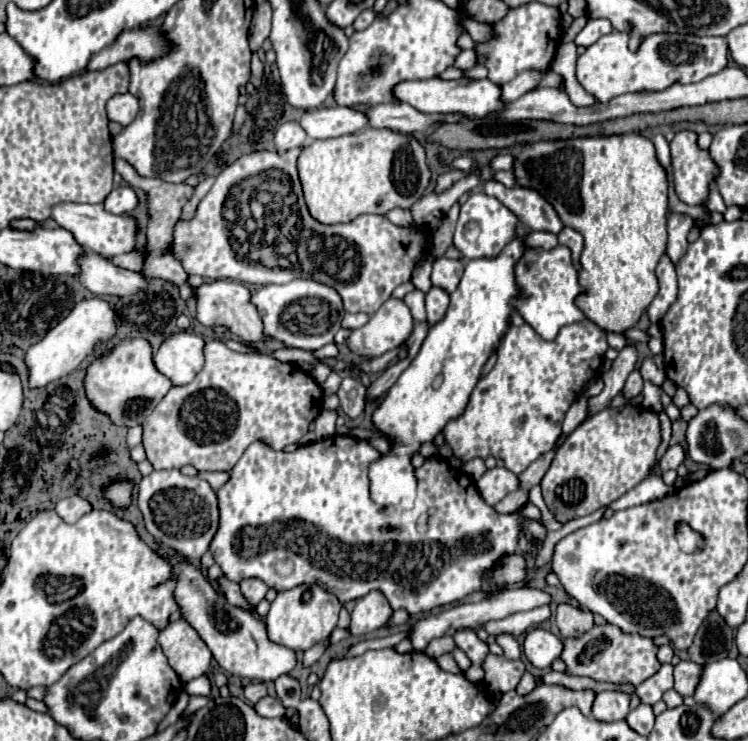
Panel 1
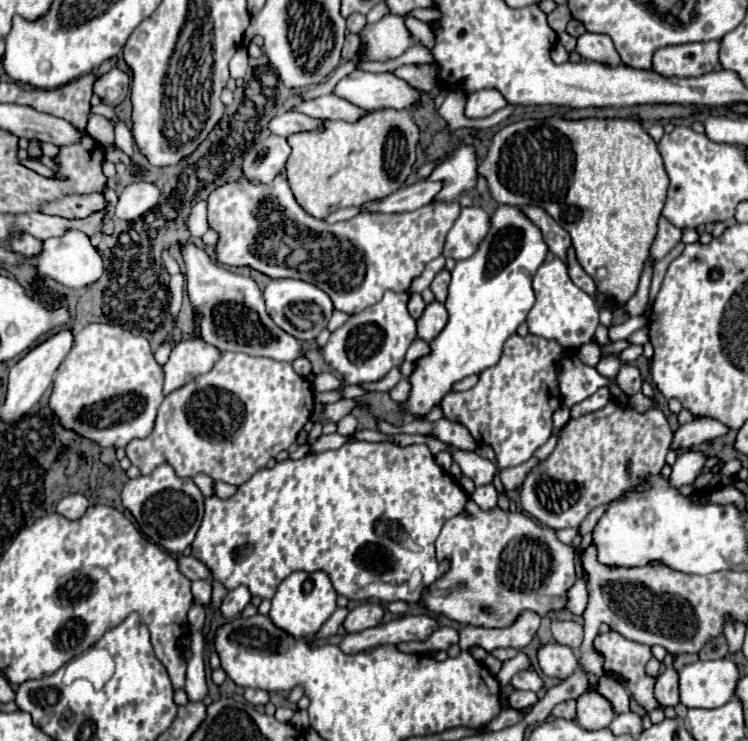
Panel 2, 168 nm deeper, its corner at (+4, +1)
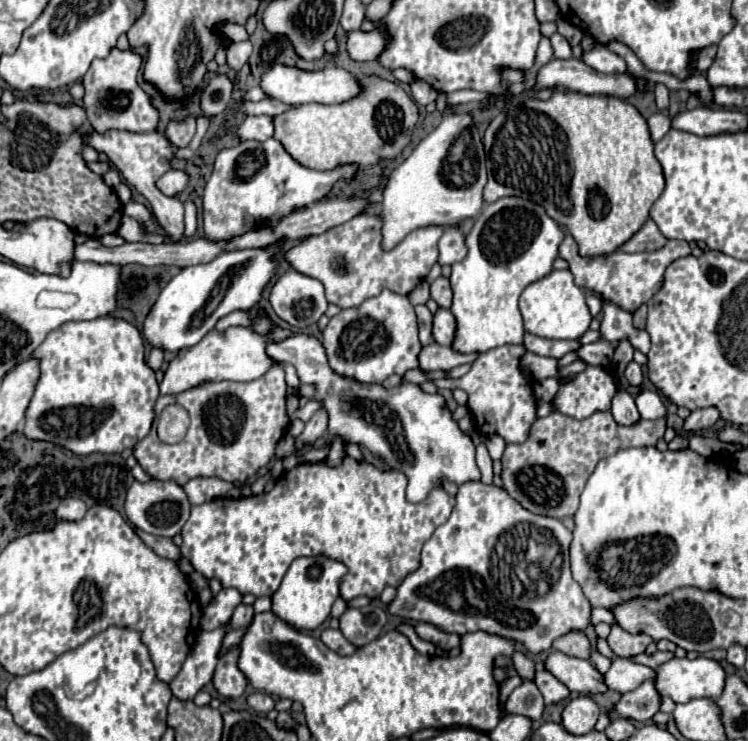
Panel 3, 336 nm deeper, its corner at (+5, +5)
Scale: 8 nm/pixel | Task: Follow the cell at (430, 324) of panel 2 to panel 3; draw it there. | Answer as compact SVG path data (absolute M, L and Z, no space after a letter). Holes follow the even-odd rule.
M439 308L433 316L433 338L441 346L451 346L455 338L455 316L449 310Z

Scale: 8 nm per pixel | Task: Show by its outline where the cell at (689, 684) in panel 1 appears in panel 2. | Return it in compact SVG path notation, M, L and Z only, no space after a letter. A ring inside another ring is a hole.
M666 668L658 680L656 680L656 688L654 688L656 700L660 702L662 708L666 706L676 706L680 702L680 692L678 692L678 670L674 668Z

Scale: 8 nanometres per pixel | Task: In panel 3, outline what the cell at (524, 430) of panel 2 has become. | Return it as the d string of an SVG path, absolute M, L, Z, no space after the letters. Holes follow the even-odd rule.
M499 346L485 352L473 362L471 370L457 380L443 380L449 390L461 388L469 394L469 410L475 414L477 430L491 436L493 432L503 436L507 444L523 442L535 422L535 398L531 380L521 372L519 360L525 354L525 346ZM491 354L491 358L489 358Z

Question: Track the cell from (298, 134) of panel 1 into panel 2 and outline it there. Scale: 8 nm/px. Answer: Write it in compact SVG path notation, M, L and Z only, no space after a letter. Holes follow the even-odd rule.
M268 136L250 146L244 158L244 176L270 184L278 172L284 172L286 158L290 156L290 144L282 136Z

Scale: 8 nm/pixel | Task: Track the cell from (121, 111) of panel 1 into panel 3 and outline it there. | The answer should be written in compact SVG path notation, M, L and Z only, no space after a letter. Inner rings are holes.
M111 48L109 56L95 60L87 74L83 76L83 104L87 108L87 118L93 128L101 134L107 130L127 130L127 132L153 132L159 124L159 110L153 108L151 96L139 88L137 78L143 66L143 58L129 50ZM139 96L139 98L135 98ZM139 106L139 108L137 108Z

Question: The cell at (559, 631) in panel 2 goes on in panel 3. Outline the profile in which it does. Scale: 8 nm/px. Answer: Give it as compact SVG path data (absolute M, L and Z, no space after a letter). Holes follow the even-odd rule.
M567 632L565 636L555 640L553 648L567 656L575 656L581 660L589 660L591 656L591 644L583 632Z

